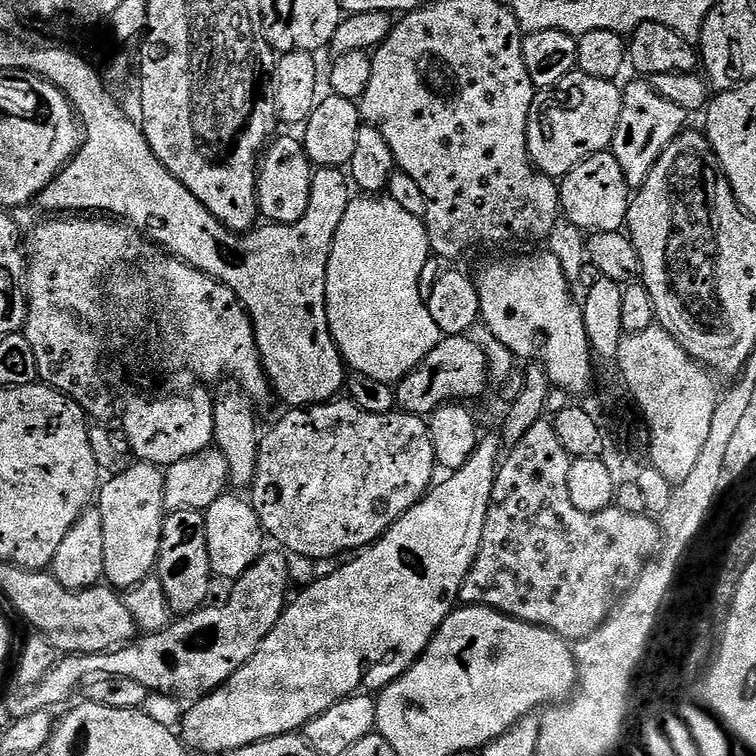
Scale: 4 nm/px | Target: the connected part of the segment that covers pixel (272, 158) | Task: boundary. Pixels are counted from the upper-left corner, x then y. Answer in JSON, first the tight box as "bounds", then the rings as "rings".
{"bounds":[256,135,314,224],"rings":[[[277,135],[264,150],[259,169],[256,173],[256,197],[260,203],[260,216],[273,224],[293,224],[306,214],[306,206],[310,206],[310,186],[314,165],[306,154],[304,141],[299,135]]]}

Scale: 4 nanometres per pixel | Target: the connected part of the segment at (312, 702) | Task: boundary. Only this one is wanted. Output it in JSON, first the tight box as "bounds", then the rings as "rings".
{"bounds":[182,435,502,754],"rings":[[[485,435],[477,444],[474,454],[470,458],[470,462],[466,462],[466,466],[462,466],[454,473],[445,475],[444,481],[441,479],[439,483],[429,488],[428,493],[410,510],[406,510],[406,514],[402,514],[402,518],[395,520],[375,544],[363,549],[359,554],[353,555],[349,559],[352,560],[349,564],[344,564],[341,568],[334,569],[329,576],[314,581],[297,600],[295,597],[278,618],[274,630],[270,630],[270,634],[266,634],[266,638],[262,642],[262,646],[258,646],[254,658],[250,658],[250,662],[243,664],[221,688],[214,689],[207,696],[199,697],[185,711],[182,721],[182,739],[185,745],[192,750],[197,748],[200,752],[225,754],[228,751],[236,751],[251,744],[261,743],[263,740],[274,739],[276,736],[284,736],[288,733],[296,734],[303,729],[305,724],[318,718],[318,714],[330,710],[330,706],[334,706],[334,702],[347,696],[355,696],[361,689],[383,690],[389,684],[400,679],[427,650],[429,642],[435,638],[437,632],[445,627],[448,615],[457,607],[462,582],[466,582],[466,574],[470,574],[470,566],[474,566],[474,558],[478,558],[478,550],[482,542],[482,530],[486,526],[486,514],[496,481],[496,469],[502,460],[500,448],[502,449],[502,440],[499,435]]]}

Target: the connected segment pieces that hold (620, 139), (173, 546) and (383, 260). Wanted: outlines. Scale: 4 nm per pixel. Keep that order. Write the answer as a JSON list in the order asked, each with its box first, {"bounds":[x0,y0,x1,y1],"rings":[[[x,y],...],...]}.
[{"bounds":[610,78,690,189],"rings":[[[632,78],[627,85],[622,88],[622,114],[618,114],[618,130],[614,130],[612,147],[610,151],[614,158],[618,158],[618,166],[622,166],[622,174],[626,178],[629,189],[641,188],[650,174],[654,170],[654,162],[674,142],[677,134],[685,131],[687,120],[690,120],[690,113],[682,110],[682,106],[674,106],[674,102],[669,102],[654,90],[651,79]]]},{"bounds":[156,510,214,614],"rings":[[[178,510],[165,515],[156,572],[162,582],[162,590],[168,599],[168,606],[173,613],[187,614],[205,607],[207,600],[204,599],[212,588],[214,573],[210,566],[210,550],[206,542],[204,512]]]},{"bounds":[326,194,442,386],"rings":[[[360,194],[348,203],[342,226],[334,234],[332,263],[326,270],[326,314],[328,329],[352,372],[395,386],[438,346],[442,334],[430,318],[422,294],[418,294],[418,278],[422,278],[422,266],[426,266],[429,255],[428,229],[423,219],[402,210],[398,202],[376,194]]]}]

